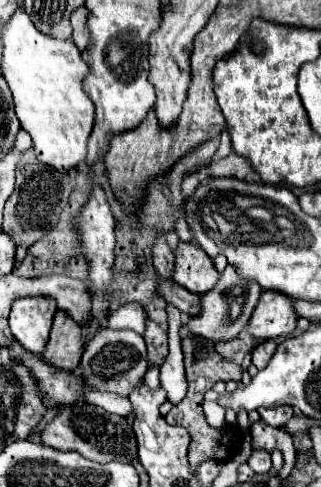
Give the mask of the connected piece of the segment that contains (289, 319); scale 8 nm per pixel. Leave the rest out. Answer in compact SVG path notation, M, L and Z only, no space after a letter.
M263 291L257 303L247 331L257 343L269 341L273 337L289 337L297 327L297 315L291 307L291 299L277 291Z

